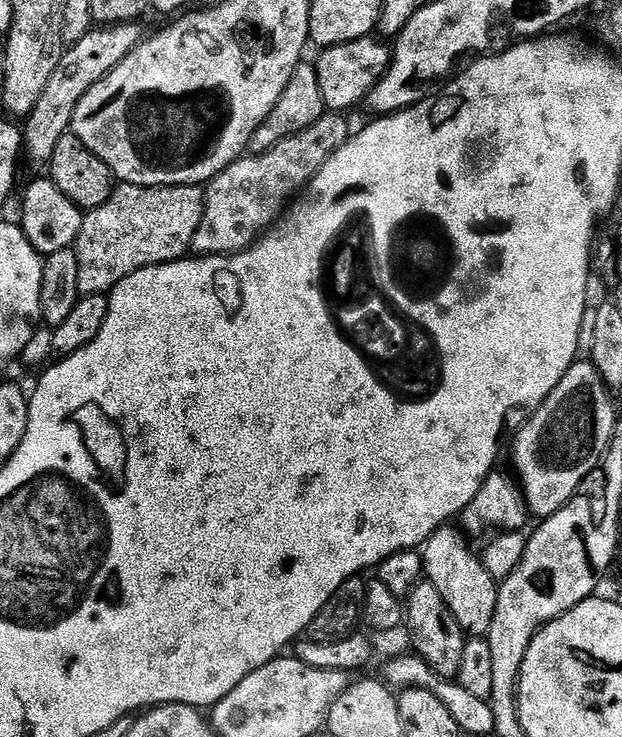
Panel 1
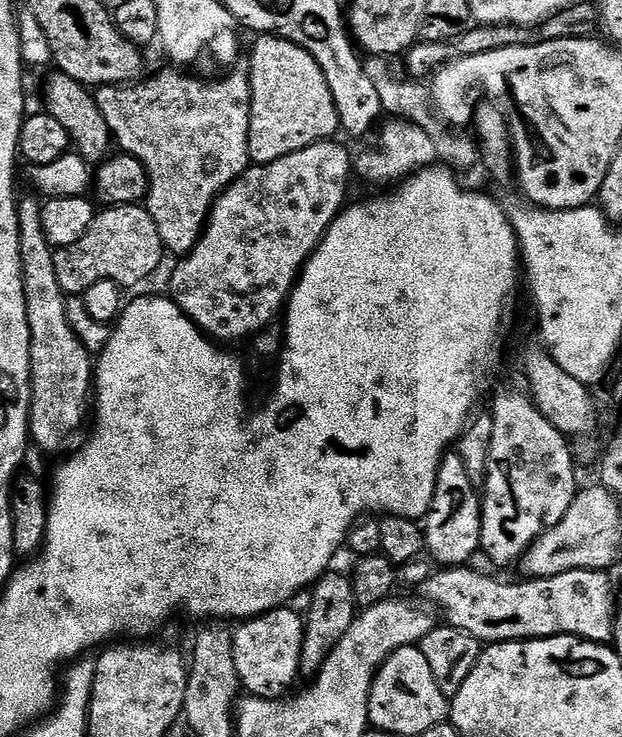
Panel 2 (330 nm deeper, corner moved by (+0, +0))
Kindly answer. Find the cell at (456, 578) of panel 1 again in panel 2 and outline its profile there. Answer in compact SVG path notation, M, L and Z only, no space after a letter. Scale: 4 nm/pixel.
M458 454L445 455L440 462L436 475L436 489L432 499L432 509L423 521L424 542L427 551L432 551L431 559L440 566L464 566L472 555L480 552L480 506L482 496L470 482L470 474L466 474L466 466Z

